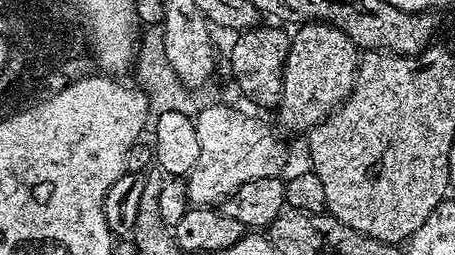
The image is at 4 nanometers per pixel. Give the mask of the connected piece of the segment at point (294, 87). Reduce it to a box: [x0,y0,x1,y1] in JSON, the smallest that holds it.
[276,23,360,131]

